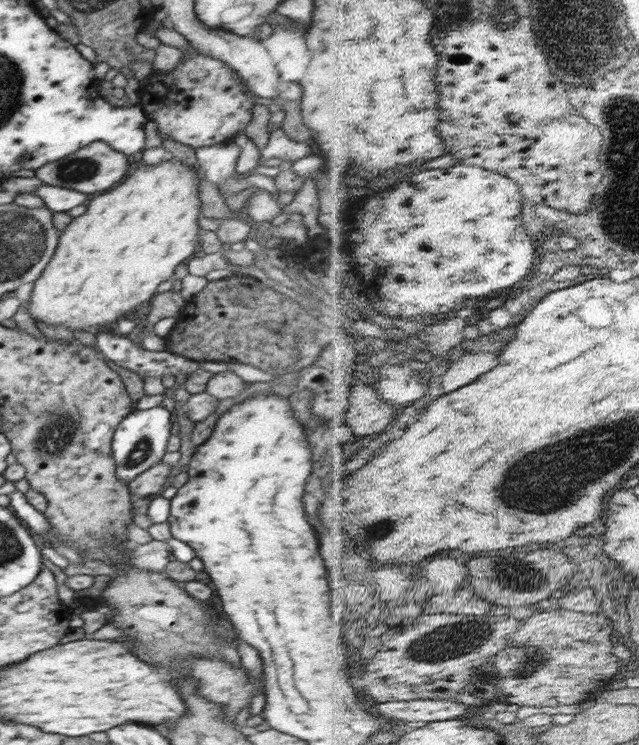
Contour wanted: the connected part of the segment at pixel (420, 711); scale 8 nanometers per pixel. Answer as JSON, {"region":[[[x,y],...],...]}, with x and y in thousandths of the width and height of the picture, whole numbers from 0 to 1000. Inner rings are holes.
{"region":[[[701,938],[615,940],[613,942],[579,944],[579,946],[610,966],[638,966],[638,969],[667,972],[723,964],[736,953],[732,946]]]}

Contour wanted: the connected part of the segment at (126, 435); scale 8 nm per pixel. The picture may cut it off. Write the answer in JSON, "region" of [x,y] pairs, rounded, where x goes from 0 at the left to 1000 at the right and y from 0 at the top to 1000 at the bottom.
{"region":[[[241,546],[232,550],[210,549],[197,561],[188,565],[175,587],[175,615],[182,626],[182,636],[197,650],[207,647],[218,636],[250,621],[261,608],[260,596],[268,587],[269,566],[266,552],[257,546]]]}

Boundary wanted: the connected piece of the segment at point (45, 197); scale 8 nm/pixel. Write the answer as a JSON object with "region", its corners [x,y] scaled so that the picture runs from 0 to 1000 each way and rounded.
{"region":[[[66,247],[53,258],[45,260],[63,264],[69,275],[81,285],[106,286],[106,283],[121,277],[131,275],[138,263],[119,255],[94,252],[94,250],[80,250]]]}

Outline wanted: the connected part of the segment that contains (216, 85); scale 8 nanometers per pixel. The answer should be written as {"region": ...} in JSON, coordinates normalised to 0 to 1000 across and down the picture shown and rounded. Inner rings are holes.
{"region":[[[299,59],[286,64],[286,81],[263,97],[238,98],[227,115],[219,117],[216,141],[232,161],[244,164],[250,185],[271,187],[294,195],[305,201],[313,197],[358,191],[369,179],[383,179],[385,169],[393,166],[394,130],[388,119],[382,119],[382,109],[346,81],[310,72]]]}

